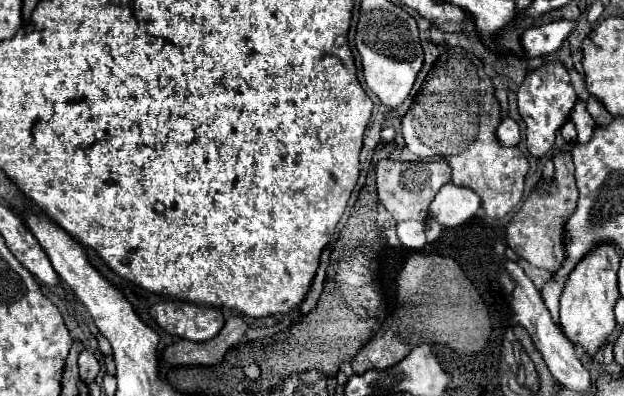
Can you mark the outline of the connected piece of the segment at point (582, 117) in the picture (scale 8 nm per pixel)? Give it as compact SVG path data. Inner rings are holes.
M579 101L579 103L577 103L577 107L575 107L573 113L571 113L571 121L575 123L577 133L579 133L577 141L579 141L579 143L587 143L587 141L591 139L591 133L593 133L595 121L591 119L591 115L589 115L589 111L587 111L585 101Z

